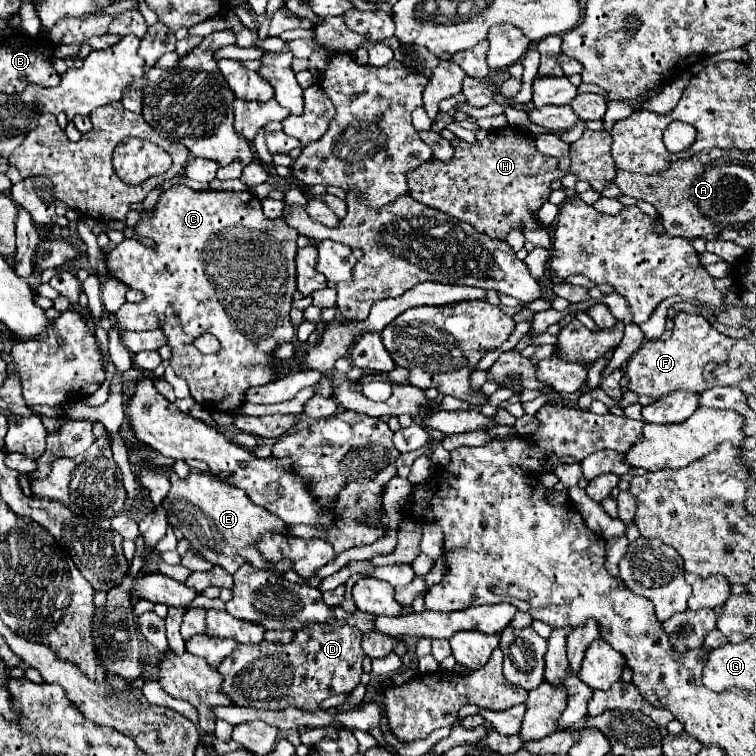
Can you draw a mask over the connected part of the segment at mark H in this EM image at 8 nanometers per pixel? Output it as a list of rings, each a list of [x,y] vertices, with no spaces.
[[[505,126],[488,133],[484,141],[466,143],[454,139],[454,157],[450,161],[430,159],[422,167],[414,169],[408,177],[408,195],[418,203],[438,209],[458,221],[468,221],[480,233],[498,237],[500,241],[512,229],[540,229],[536,211],[548,201],[552,189],[550,183],[564,177],[558,171],[556,159],[538,161],[534,139],[513,126]]]

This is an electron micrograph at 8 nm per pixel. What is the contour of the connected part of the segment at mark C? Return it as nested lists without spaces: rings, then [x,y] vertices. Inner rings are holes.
[[[180,185],[180,187],[172,187],[168,191],[164,191],[158,199],[158,205],[150,211],[142,211],[140,213],[140,221],[136,223],[136,229],[134,229],[134,237],[132,239],[126,239],[122,241],[112,253],[106,255],[106,263],[108,263],[108,273],[116,279],[120,279],[122,283],[126,283],[128,287],[132,289],[138,289],[144,293],[144,301],[140,303],[124,303],[114,315],[116,315],[116,321],[120,325],[120,329],[126,329],[126,331],[150,331],[150,329],[162,329],[164,335],[168,337],[168,345],[172,347],[172,359],[170,359],[170,365],[174,369],[174,373],[182,379],[188,381],[188,387],[190,387],[190,393],[192,397],[196,399],[196,403],[200,403],[204,409],[208,411],[220,411],[220,413],[230,413],[234,415],[234,425],[244,431],[244,433],[252,433],[252,435],[258,435],[258,437],[264,437],[264,439],[278,439],[282,435],[286,435],[286,431],[290,431],[304,415],[280,415],[280,413],[274,413],[274,415],[262,415],[262,417],[250,417],[250,415],[242,415],[242,405],[246,403],[246,391],[250,387],[256,387],[256,385],[266,385],[270,381],[274,381],[278,375],[280,375],[280,365],[274,363],[274,357],[270,353],[274,353],[274,349],[286,341],[292,341],[296,337],[296,329],[294,325],[290,323],[290,307],[292,307],[292,293],[296,291],[296,239],[298,239],[298,231],[296,229],[290,229],[290,225],[286,225],[286,221],[282,221],[282,217],[278,219],[268,219],[264,213],[262,213],[262,205],[260,205],[260,199],[250,193],[250,191],[242,191],[242,193],[230,193],[230,191],[212,191],[212,189],[206,189],[206,191],[194,191],[186,185]],[[138,235],[146,235],[146,237],[152,237],[156,241],[156,249],[154,251],[148,251],[146,247],[138,245]],[[202,333],[212,333],[220,343],[222,343],[222,349],[220,353],[216,355],[204,355],[200,353],[196,347],[194,347],[194,339],[200,337]]]

